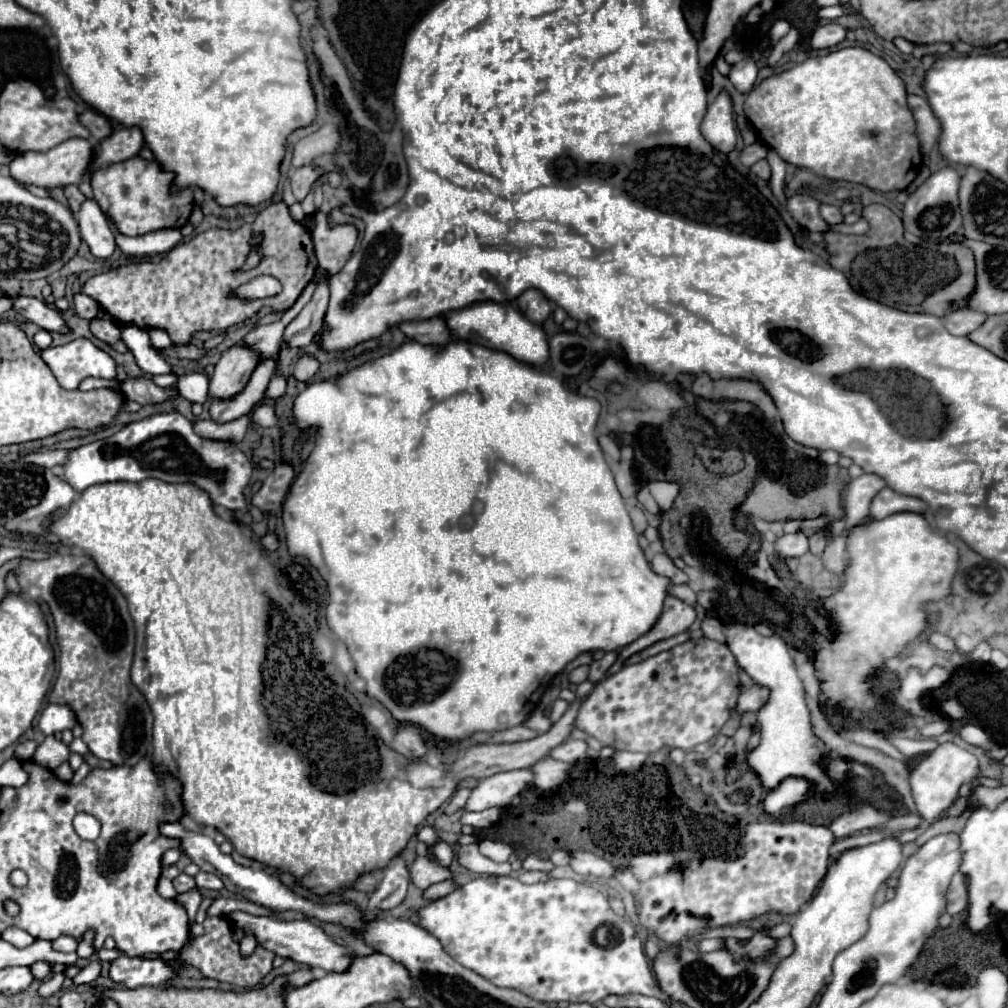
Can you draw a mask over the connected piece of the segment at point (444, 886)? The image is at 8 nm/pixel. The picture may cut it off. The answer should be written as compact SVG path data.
M446 879L446 881L434 883L434 885L430 885L430 887L424 891L424 899L428 899L428 901L436 901L436 899L448 895L452 889L458 889L458 883L452 881L452 879Z

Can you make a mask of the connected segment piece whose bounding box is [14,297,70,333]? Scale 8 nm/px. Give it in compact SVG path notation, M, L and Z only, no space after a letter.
M18 297L14 303L14 309L26 319L36 323L40 329L46 331L56 331L56 333L70 333L70 327L64 321L64 315L46 305L42 299L36 297Z

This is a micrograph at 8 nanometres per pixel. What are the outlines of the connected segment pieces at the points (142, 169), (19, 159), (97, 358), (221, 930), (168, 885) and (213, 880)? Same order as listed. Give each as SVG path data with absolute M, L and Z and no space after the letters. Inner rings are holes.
M132 157L128 161L110 165L106 169L98 169L92 177L92 189L94 199L102 207L102 211L108 211L110 217L116 221L122 235L146 235L160 229L170 227L184 227L190 219L194 201L192 201L192 189L170 193L172 173L162 171L162 167L156 161L146 161L140 157Z
M66 139L46 153L26 151L10 161L10 177L24 179L24 185L36 185L44 189L56 189L66 185L78 185L84 179L92 157L92 143L88 139Z
M74 339L60 347L48 347L42 351L42 359L52 369L60 387L68 391L78 389L86 377L112 379L116 375L114 359L90 339Z
M206 917L204 921L204 929L206 933L202 937L194 937L190 947L184 947L180 951L180 957L174 963L182 963L182 965L192 965L196 969L200 969L206 977L210 979L218 979L218 981L226 981L238 987L254 987L264 975L270 973L272 969L272 959L274 953L266 951L264 947L256 947L256 951L250 957L240 957L238 951L238 943L232 941L232 929L230 929L230 921L226 917Z
M162 877L162 879L158 881L158 893L160 893L164 899L170 899L170 901L176 899L176 891L174 891L174 887L172 887L172 881L166 879L166 877Z
M200 871L194 879L196 879L196 887L200 889L222 889L224 887L216 875L210 875L206 871Z

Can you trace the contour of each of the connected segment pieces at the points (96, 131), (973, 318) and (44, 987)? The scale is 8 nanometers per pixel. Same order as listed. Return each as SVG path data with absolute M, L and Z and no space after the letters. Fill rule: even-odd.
M94 109L82 111L80 113L80 123L90 131L92 141L100 141L100 139L104 139L104 137L108 137L112 133L110 121L104 115L100 115L98 111L94 111Z
M958 309L944 315L944 327L952 335L968 335L970 331L978 329L986 321L986 315L972 309Z
M54 975L52 979L46 979L46 981L40 985L38 995L40 995L40 997L50 997L50 995L54 995L54 993L62 987L62 981L64 981L62 975Z

